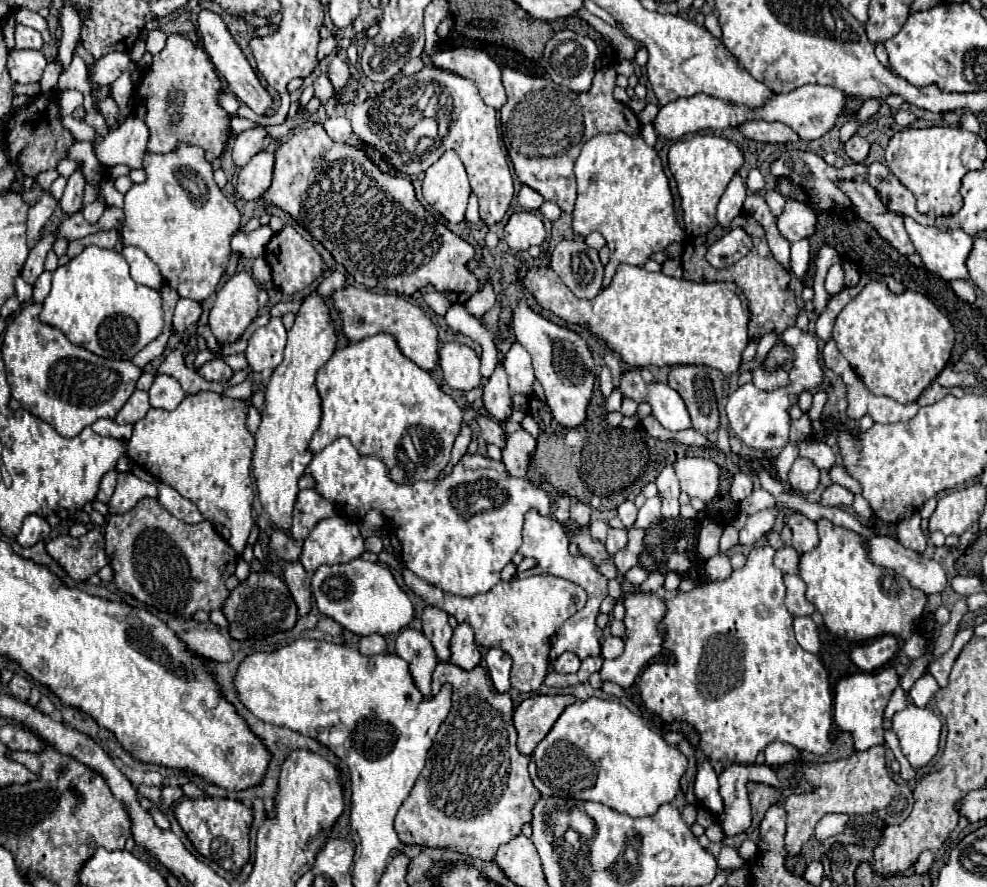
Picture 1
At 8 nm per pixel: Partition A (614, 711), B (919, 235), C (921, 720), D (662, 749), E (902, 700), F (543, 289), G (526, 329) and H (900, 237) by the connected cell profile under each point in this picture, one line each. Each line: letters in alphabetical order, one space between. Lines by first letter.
A D
B
C
E
F
G
H

